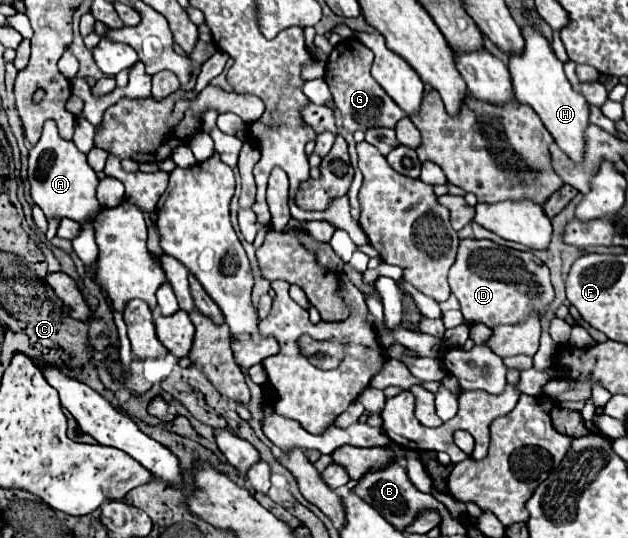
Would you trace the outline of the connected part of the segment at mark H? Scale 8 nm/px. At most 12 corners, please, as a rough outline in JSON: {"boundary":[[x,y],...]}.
{"boundary":[[521,27],[507,65],[515,99],[533,107],[571,161],[583,163],[589,103],[549,41]]}

